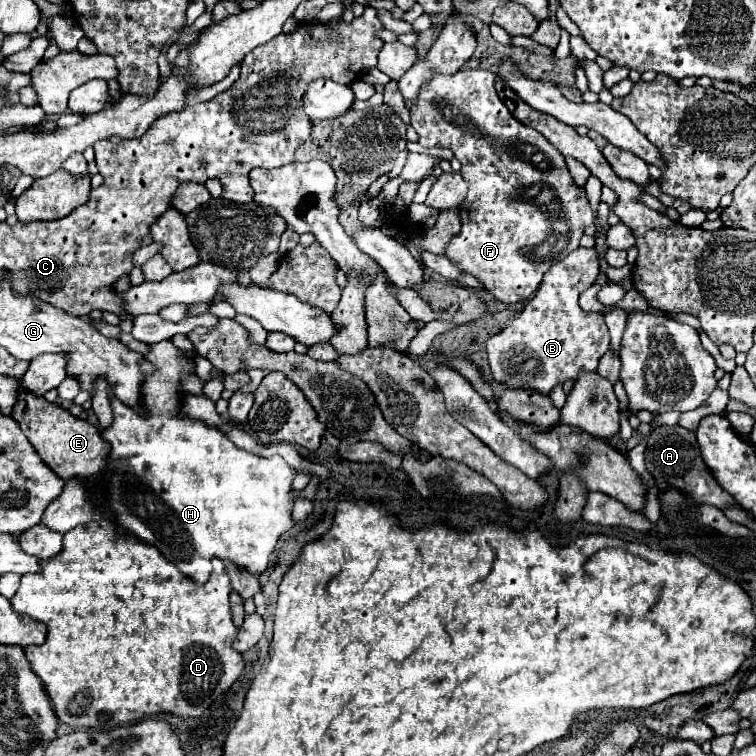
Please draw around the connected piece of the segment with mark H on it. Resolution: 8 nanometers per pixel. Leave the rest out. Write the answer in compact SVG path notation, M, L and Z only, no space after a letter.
M164 339L164 341L160 341L160 343L148 345L148 353L144 355L144 359L150 361L156 371L142 377L142 387L140 387L140 391L142 391L142 393L140 393L140 407L142 407L142 411L136 411L136 409L128 407L126 403L114 399L114 393L110 391L110 407L112 407L114 419L112 419L112 425L106 427L106 429L102 429L102 433L100 433L102 439L106 439L106 441L110 443L110 447L112 447L112 449L110 449L110 455L108 455L108 459L106 459L106 473L100 473L100 475L98 475L98 477L100 477L100 485L104 485L104 497L100 497L102 503L92 503L92 501L94 501L94 499L90 499L90 489L92 489L92 485L90 485L88 481L80 479L80 477L74 477L74 479L68 479L68 481L66 481L66 485L64 485L64 489L62 489L62 495L58 495L58 499L54 499L54 503L50 503L50 507L44 511L42 523L44 523L46 527L50 527L52 531L66 533L66 531L74 529L76 525L112 517L122 529L126 529L126 531L130 531L132 535L138 535L138 539L142 539L142 541L146 541L146 543L158 547L166 559L170 559L184 575L192 577L192 579L194 579L196 583L200 583L200 585L206 583L208 577L210 577L210 557L230 559L232 563L244 567L246 571L250 571L250 573L254 573L254 575L260 575L260 573L270 565L270 555L272 555L272 551L276 549L278 539L280 539L280 537L292 527L292 523L294 523L294 521L292 521L292 503L294 503L294 497L290 497L290 489L292 489L290 485L292 485L292 479L294 479L292 469L290 469L288 463L286 463L282 457L278 457L278 455L274 455L274 457L258 457L258 455L254 455L254 453L248 453L248 451L236 447L218 427L210 427L210 425L206 425L206 423L202 423L202 421L198 421L198 419L190 419L188 415L182 415L182 403L184 403L182 373L184 373L184 371L194 373L194 367L196 367L196 365L194 365L194 361L190 361L190 359L184 355L184 351L180 351L180 349L172 343L172 339Z

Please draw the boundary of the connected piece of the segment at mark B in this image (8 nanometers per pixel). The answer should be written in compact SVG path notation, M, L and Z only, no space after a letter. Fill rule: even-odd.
M578 247L566 259L558 261L544 275L538 293L528 301L524 311L510 327L488 339L488 361L498 381L508 387L530 387L548 395L554 385L576 379L580 369L594 371L600 357L608 351L610 335L604 317L586 313L578 305L578 297L598 277L600 263L596 249Z

